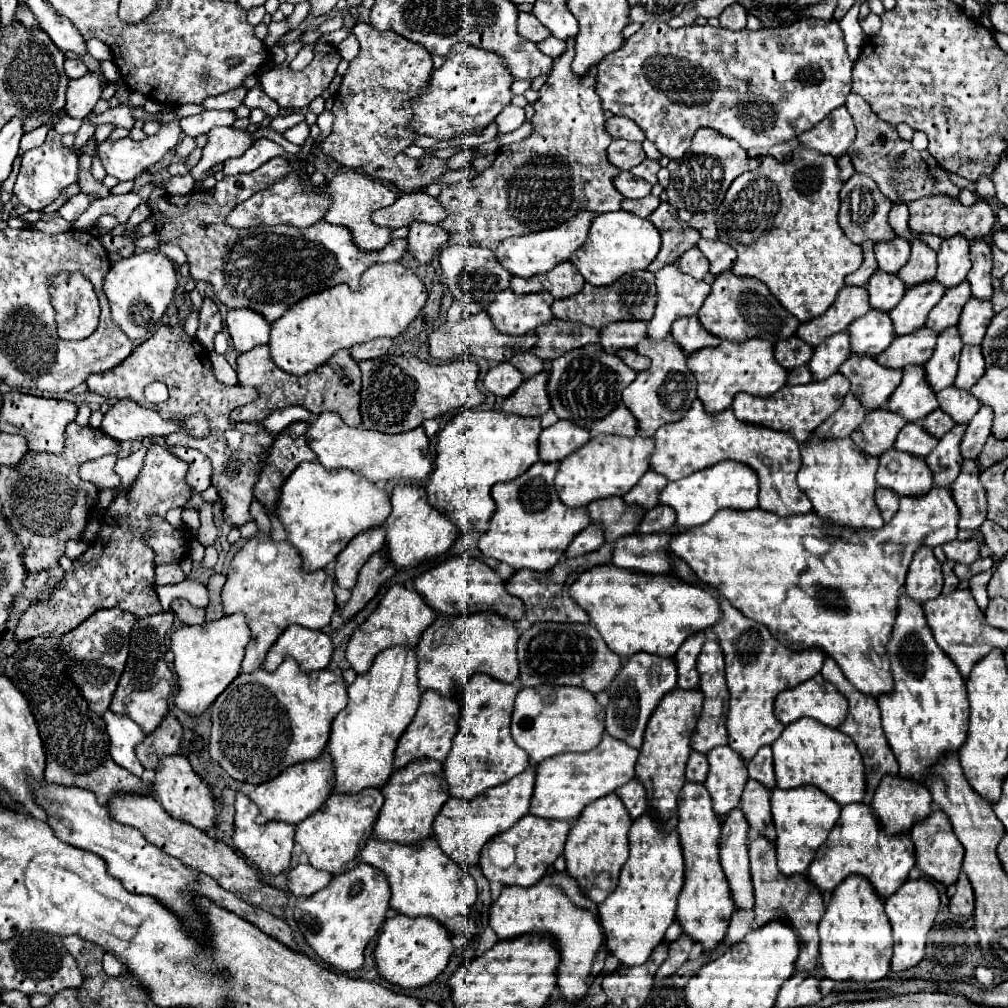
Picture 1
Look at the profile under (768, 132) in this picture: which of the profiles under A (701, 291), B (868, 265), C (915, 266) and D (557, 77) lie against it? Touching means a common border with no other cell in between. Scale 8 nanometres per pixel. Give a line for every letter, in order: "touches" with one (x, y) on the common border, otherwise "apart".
A: apart
B: apart
C: apart
D: touches (596, 91)

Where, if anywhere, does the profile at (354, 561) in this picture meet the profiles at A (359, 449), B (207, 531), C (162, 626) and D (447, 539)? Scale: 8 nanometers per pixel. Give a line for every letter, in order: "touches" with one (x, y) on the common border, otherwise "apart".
A: apart
B: apart
C: apart
D: touches (384, 537)

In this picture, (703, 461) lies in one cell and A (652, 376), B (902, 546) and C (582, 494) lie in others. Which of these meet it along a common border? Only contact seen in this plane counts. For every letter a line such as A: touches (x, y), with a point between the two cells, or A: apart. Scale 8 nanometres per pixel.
A: touches (676, 421)
B: touches (782, 516)
C: touches (650, 453)

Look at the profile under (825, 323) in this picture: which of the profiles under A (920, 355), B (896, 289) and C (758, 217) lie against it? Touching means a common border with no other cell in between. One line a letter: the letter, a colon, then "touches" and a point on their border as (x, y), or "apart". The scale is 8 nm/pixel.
A: apart
B: touches (867, 299)
C: touches (826, 309)

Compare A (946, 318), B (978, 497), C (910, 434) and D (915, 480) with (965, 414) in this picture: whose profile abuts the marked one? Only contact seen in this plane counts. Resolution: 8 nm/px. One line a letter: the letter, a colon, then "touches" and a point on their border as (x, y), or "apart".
A: apart
B: apart
C: apart
D: apart

